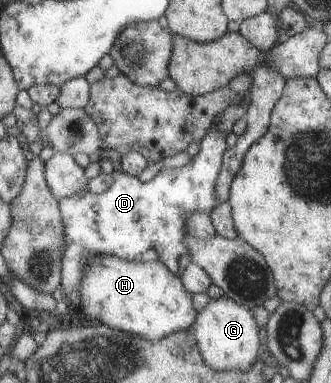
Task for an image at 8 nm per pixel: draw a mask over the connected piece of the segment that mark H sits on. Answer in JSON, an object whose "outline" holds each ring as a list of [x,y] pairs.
{"outline":[[[110,255],[94,257],[86,268],[81,295],[82,306],[79,314],[97,319],[98,322],[117,331],[138,335],[150,342],[161,341],[164,337],[180,331],[190,331],[198,317],[193,296],[186,290],[180,276],[158,261],[132,262]]]}

